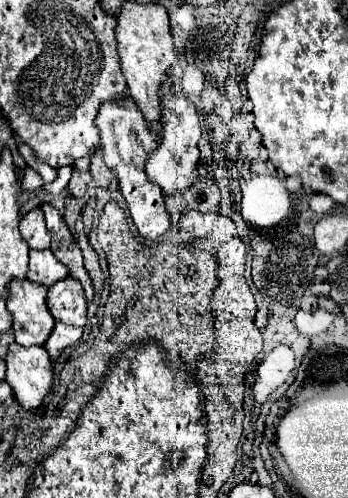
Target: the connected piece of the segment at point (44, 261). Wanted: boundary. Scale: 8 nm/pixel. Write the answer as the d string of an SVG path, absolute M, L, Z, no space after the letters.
M31 250L29 252L29 274L27 278L35 284L43 284L43 286L53 286L59 280L65 280L69 276L67 266L63 266L53 254L51 250Z

